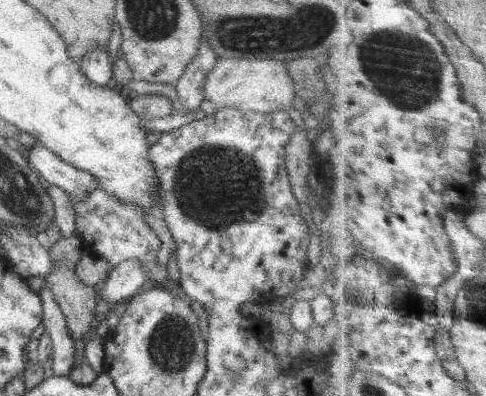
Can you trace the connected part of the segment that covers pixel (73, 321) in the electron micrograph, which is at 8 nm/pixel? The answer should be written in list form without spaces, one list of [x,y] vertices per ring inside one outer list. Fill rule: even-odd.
[[[77,230],[70,237],[62,235],[61,239],[55,242],[49,249],[49,255],[53,257],[55,266],[53,266],[53,272],[44,277],[45,283],[43,285],[43,287],[45,285],[51,287],[53,297],[55,297],[55,301],[59,303],[59,307],[63,311],[70,336],[77,341],[83,341],[83,336],[95,326],[94,311],[97,306],[97,303],[95,303],[97,288],[85,286],[75,274],[77,261],[79,261],[79,257],[81,257],[84,251],[83,241],[81,241],[81,235]]]

